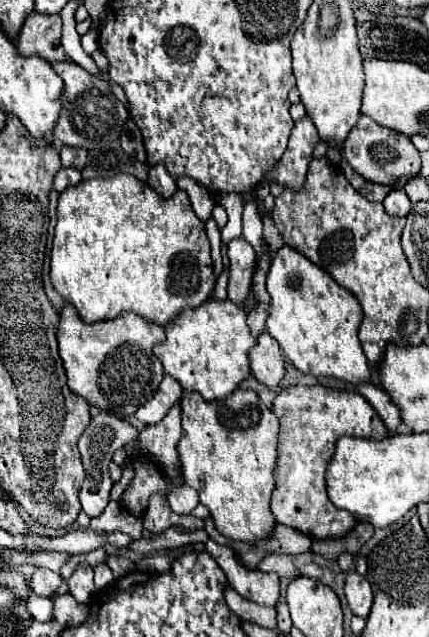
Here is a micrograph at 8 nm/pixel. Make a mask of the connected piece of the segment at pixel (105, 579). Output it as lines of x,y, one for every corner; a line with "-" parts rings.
98,563
94,567
94,585
98,591
102,589
110,589
110,585
114,583
114,575
110,571
110,567
106,563

